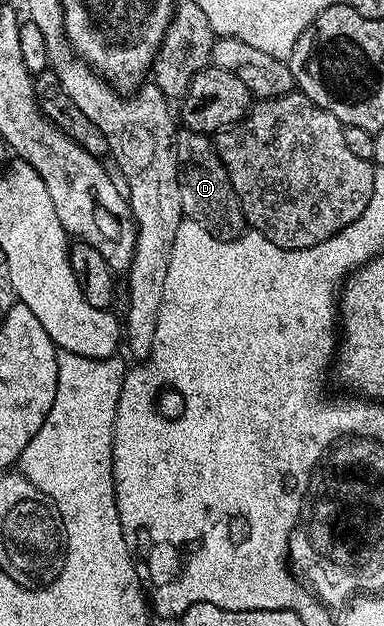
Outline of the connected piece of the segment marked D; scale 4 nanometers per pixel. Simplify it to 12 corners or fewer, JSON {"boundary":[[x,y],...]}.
{"boundary":[[178,132],[184,216],[244,234],[243,206],[214,142]]}

